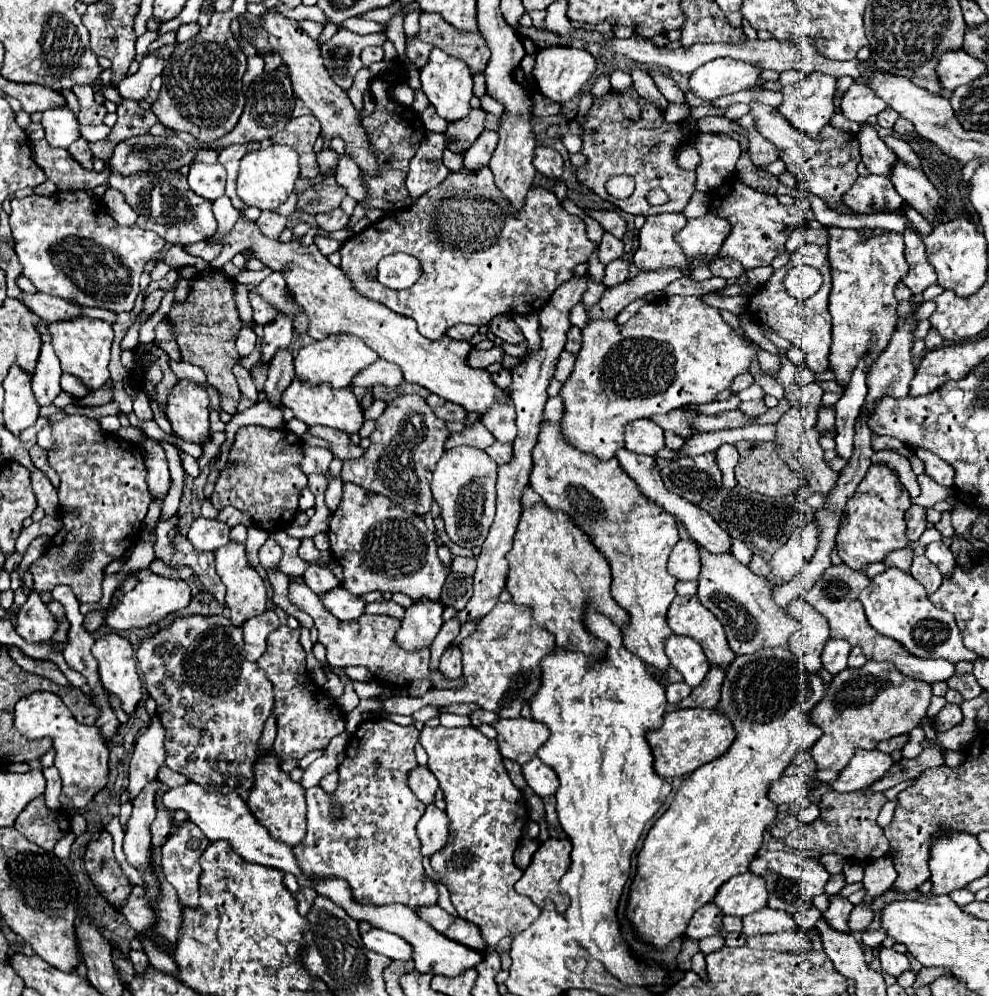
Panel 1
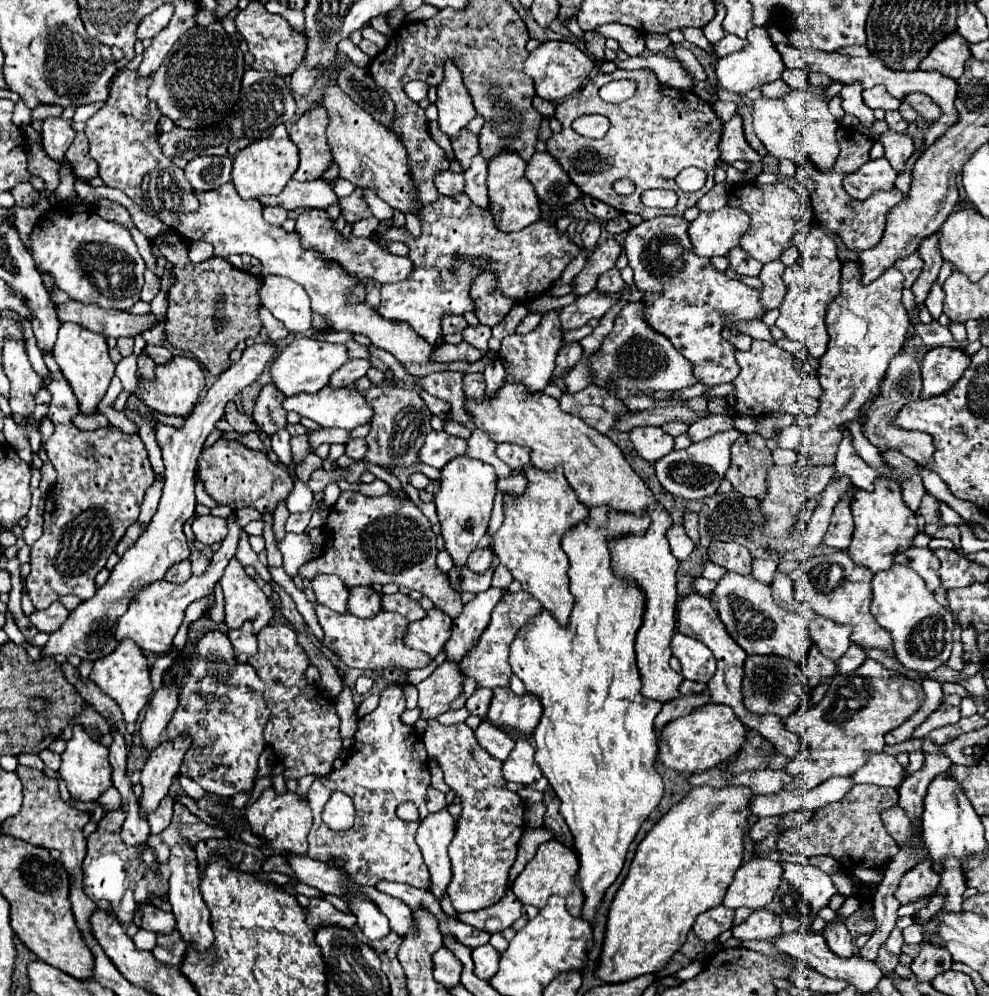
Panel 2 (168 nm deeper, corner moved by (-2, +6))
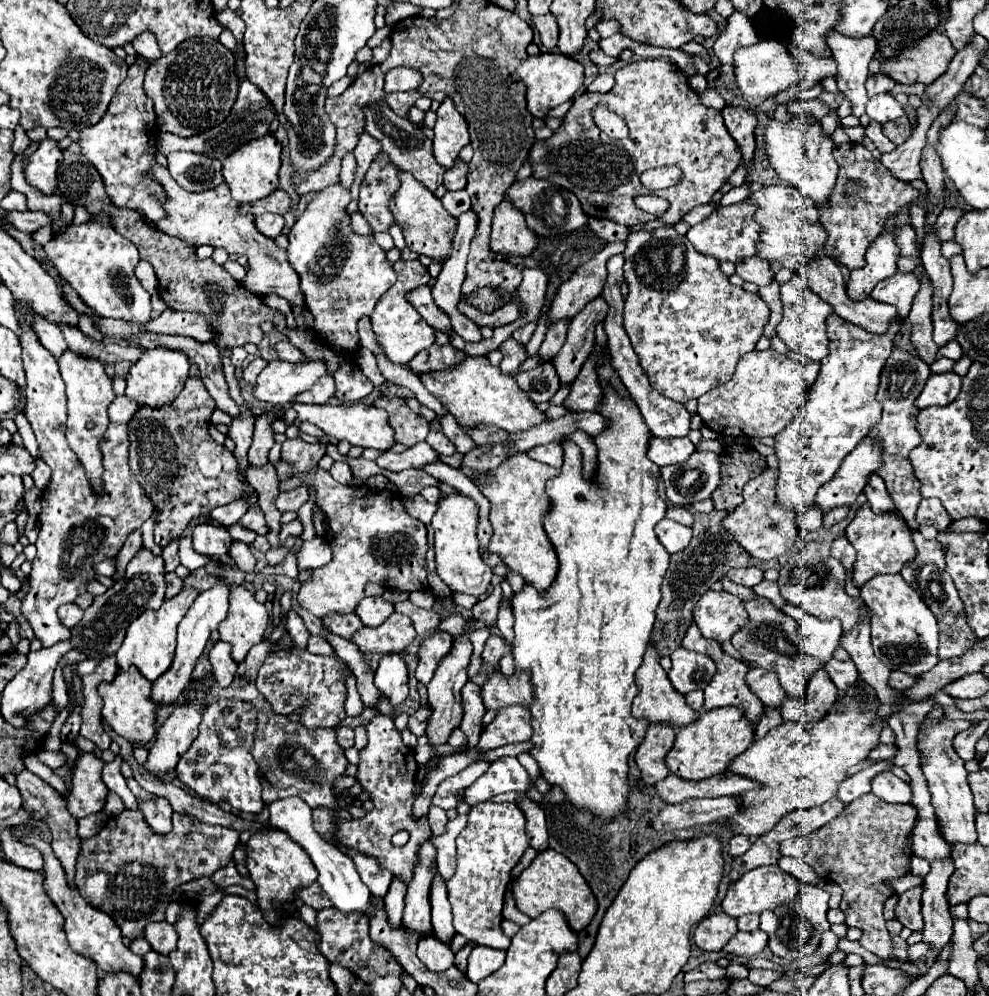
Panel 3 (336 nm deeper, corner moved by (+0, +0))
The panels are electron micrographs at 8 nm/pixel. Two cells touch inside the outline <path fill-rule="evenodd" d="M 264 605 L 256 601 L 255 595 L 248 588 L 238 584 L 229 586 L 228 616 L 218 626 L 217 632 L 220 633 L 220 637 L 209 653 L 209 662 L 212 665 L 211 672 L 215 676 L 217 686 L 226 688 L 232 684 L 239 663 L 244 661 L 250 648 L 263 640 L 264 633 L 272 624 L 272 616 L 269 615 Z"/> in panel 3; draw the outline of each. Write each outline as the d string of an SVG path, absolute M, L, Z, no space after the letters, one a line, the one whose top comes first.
M238 584L229 586L229 610L228 616L218 626L219 640L229 643L232 646L231 655L238 663L244 661L248 655L250 648L261 642L264 638L264 633L272 624L272 616L269 615L267 608L256 601L255 595Z
M217 640L209 653L211 672L215 676L217 686L226 688L232 684L237 674L239 663L232 658L232 646L223 640Z

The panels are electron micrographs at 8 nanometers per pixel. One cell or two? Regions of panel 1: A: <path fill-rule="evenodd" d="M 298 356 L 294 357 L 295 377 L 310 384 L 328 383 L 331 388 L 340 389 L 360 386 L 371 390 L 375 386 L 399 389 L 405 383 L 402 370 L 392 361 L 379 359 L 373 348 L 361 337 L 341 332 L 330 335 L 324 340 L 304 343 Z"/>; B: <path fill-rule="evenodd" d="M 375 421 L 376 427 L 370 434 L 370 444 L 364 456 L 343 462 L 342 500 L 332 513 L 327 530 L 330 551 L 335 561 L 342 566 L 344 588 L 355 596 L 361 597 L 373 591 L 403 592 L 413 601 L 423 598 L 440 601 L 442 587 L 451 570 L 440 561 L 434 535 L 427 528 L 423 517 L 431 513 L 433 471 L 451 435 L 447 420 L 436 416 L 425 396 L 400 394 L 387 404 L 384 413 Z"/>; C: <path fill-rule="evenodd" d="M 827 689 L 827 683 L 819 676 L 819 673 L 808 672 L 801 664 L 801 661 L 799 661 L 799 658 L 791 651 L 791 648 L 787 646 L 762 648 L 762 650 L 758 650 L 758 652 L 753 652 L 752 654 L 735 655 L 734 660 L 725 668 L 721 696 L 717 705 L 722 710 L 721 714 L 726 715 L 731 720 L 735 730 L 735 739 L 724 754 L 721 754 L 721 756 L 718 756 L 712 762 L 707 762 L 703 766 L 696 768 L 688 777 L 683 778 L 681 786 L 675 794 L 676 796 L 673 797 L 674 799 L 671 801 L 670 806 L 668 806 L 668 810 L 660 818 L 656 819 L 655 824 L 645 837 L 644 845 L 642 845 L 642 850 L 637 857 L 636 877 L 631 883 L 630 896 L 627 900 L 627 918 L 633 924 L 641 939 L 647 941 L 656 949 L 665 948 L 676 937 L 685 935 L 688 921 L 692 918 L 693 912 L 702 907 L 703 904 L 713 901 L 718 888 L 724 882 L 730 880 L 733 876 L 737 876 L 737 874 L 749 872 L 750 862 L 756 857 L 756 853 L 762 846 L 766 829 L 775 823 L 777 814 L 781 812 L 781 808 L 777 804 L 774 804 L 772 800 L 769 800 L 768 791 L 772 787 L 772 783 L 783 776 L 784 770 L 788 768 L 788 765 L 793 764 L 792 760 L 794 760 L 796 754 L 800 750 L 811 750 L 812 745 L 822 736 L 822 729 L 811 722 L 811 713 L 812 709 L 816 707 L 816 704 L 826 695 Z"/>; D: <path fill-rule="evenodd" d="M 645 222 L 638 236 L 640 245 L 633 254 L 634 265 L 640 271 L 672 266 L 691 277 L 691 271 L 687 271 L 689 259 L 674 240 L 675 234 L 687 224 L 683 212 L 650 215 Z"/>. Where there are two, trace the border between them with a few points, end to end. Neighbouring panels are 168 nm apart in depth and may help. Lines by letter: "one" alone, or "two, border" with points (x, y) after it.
A: two, border (379, 359), (367, 367), (351, 385)
B: two, border (344, 483), (351, 481), (367, 490), (384, 495), (406, 511), (416, 513), (422, 517)
C: one
D: one

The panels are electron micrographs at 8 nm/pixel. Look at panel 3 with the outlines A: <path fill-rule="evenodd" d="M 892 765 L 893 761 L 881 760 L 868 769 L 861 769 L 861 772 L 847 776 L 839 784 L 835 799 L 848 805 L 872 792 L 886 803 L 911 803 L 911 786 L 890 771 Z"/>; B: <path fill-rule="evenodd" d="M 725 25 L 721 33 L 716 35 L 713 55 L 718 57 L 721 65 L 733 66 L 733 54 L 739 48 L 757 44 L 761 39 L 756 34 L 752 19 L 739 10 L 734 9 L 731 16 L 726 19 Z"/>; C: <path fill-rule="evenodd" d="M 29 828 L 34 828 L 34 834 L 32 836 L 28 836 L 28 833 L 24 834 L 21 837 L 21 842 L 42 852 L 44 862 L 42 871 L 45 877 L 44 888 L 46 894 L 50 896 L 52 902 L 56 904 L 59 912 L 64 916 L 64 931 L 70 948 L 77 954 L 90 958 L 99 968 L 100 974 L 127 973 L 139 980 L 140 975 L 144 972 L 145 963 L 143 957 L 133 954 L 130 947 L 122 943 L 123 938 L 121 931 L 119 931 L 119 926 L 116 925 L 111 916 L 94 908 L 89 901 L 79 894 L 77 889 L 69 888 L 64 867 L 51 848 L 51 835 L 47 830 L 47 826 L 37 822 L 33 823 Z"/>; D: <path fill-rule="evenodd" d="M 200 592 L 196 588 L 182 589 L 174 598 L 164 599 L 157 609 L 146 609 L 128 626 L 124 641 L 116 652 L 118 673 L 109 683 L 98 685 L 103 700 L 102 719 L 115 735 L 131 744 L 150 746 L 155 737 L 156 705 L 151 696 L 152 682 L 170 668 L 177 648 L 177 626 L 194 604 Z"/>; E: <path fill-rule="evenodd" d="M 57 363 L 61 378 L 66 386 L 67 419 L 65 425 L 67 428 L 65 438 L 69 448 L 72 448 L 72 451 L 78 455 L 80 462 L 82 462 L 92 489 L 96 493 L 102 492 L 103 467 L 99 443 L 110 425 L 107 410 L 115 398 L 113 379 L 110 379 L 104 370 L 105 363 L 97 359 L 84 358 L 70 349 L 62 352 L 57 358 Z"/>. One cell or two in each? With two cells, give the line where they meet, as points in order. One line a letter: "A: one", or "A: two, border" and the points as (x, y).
A: two, border (889, 769), (877, 773), (870, 780), (871, 791)
B: one
C: one
D: two, border (119, 669), (126, 668), (132, 664), (151, 682)
E: one

